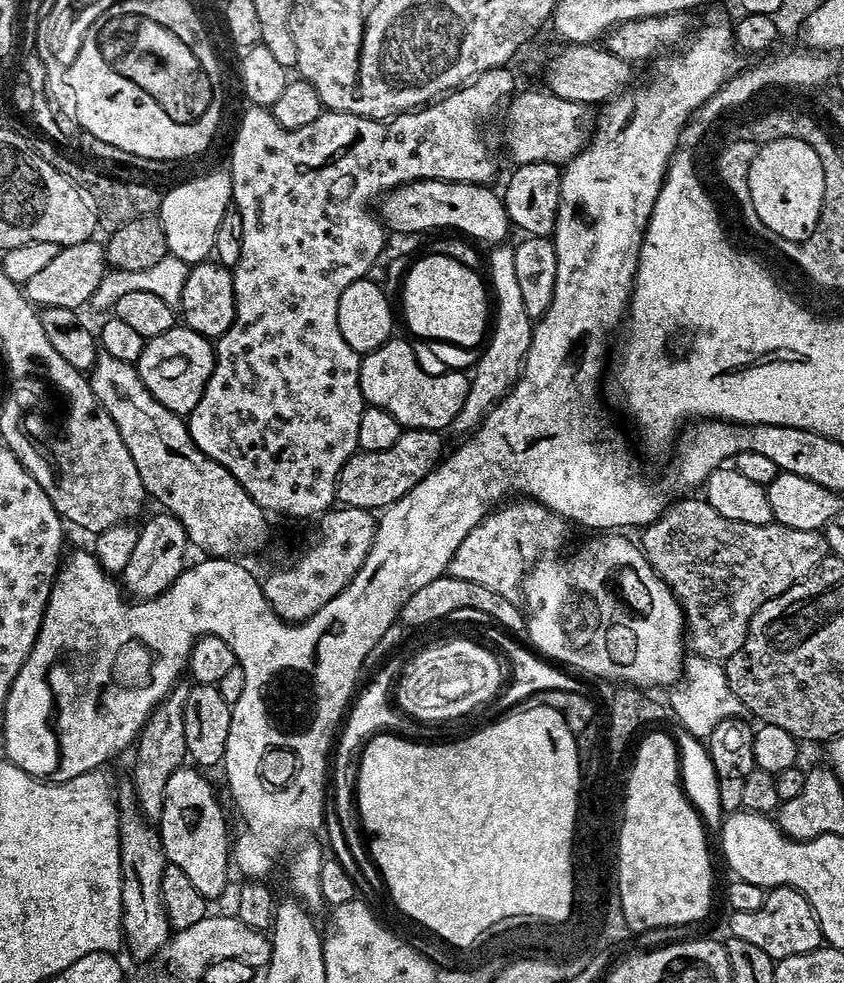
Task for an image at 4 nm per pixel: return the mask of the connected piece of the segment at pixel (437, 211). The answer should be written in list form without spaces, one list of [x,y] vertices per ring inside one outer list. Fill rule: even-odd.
[[[415,180],[387,193],[379,201],[378,215],[385,229],[391,231],[393,228],[396,232],[432,232],[435,228],[444,228],[440,230],[451,230],[473,241],[485,240],[488,246],[496,246],[507,241],[504,239],[510,233],[510,221],[503,199],[490,189],[461,180]]]

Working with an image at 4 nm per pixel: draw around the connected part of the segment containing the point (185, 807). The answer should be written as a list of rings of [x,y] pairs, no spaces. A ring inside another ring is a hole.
[[[192,766],[174,770],[166,782],[166,798],[158,821],[164,859],[185,872],[190,883],[204,899],[215,902],[228,884],[230,868],[230,832],[224,821],[224,812],[212,793],[212,786],[203,771]],[[196,771],[196,772],[195,772]]]

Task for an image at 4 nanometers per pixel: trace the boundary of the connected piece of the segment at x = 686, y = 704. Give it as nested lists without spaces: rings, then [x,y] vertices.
[[[695,654],[689,655],[682,664],[682,675],[676,681],[672,692],[672,708],[670,704],[670,712],[680,719],[679,727],[687,731],[690,735],[697,738],[707,738],[714,730],[714,726],[718,726],[718,722],[723,720],[735,720],[745,715],[742,702],[738,698],[738,694],[734,694],[734,690],[730,690],[730,682],[726,682],[726,674],[724,673],[723,663],[719,660],[711,660],[710,658],[702,658]]]

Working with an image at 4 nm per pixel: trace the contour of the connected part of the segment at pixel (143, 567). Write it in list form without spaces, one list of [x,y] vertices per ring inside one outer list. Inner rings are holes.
[[[160,510],[157,516],[149,518],[139,525],[138,542],[134,542],[134,551],[130,553],[130,562],[126,562],[122,573],[122,588],[133,601],[153,600],[184,573],[190,545],[188,535],[178,518]]]

